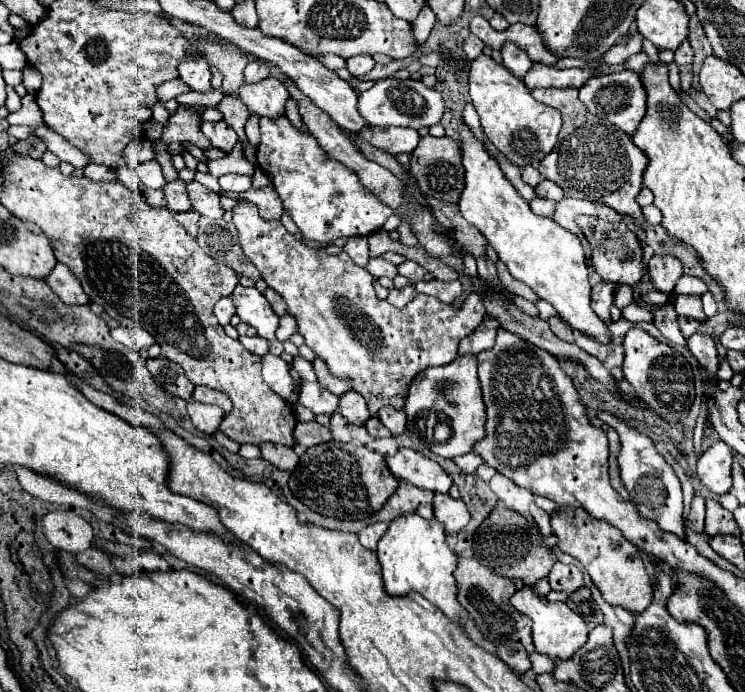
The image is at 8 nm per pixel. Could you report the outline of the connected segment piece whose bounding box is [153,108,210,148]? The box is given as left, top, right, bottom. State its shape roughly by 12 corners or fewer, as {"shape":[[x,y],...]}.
{"shape":[[178,108],[166,122],[162,139],[206,148],[198,112]]}

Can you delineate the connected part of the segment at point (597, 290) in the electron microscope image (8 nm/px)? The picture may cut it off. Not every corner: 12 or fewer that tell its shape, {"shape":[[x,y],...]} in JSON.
{"shape":[[616,284],[592,288],[592,310],[606,324],[612,322],[608,310]]}

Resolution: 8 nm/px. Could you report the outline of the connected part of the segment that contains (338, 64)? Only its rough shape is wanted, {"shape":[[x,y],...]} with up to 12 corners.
{"shape":[[334,54],[316,56],[326,68],[346,68],[346,60]]}

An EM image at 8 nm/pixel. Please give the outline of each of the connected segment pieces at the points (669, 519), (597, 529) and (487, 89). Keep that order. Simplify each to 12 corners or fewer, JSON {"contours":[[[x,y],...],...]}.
{"contours":[[[612,414],[620,476],[644,518],[684,538],[682,490],[654,442]],[[584,508],[550,518],[608,604],[642,612],[652,582],[640,552]],[[490,56],[472,60],[470,98],[508,162],[552,152],[560,112]]]}

